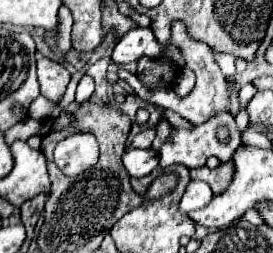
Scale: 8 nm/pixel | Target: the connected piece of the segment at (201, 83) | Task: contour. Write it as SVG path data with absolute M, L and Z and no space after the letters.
M174 22L174 26L170 28L170 44L180 50L186 66L190 70L194 70L194 74L196 74L196 86L194 86L194 90L186 98L178 98L178 94L174 94L174 90L170 90L170 88L164 88L164 90L160 90L160 88L158 90L148 90L148 88L144 88L140 84L140 80L134 74L126 72L124 68L122 68L122 72L118 72L118 76L122 80L126 80L142 100L146 100L150 104L158 104L158 106L170 108L170 110L174 110L176 114L180 114L182 118L186 118L186 120L190 120L194 124L208 122L218 112L228 112L230 110L230 96L228 96L230 92L228 92L224 74L220 72L218 64L214 62L214 58L210 54L210 48L206 44L202 44L202 42L194 42L194 38L190 38L190 34L186 34L186 26L182 26L182 22Z

